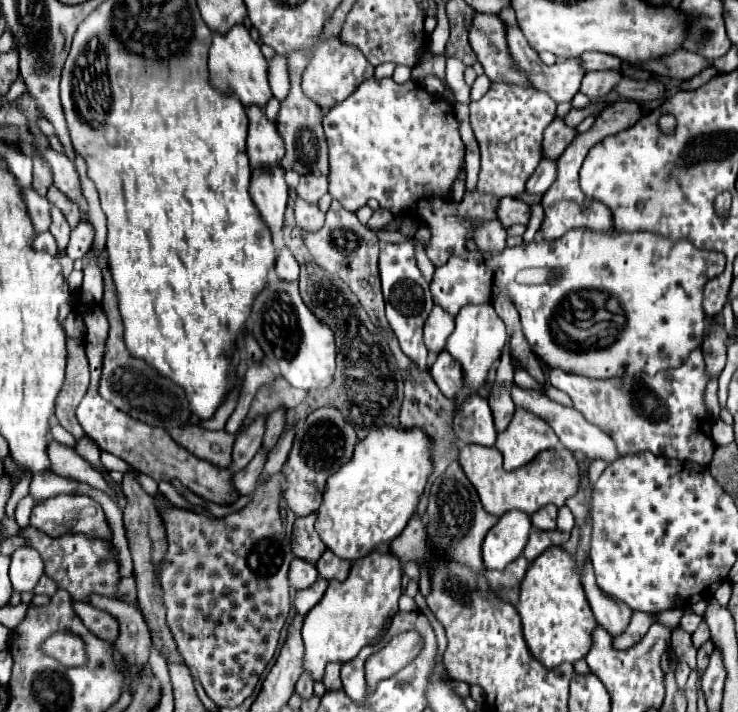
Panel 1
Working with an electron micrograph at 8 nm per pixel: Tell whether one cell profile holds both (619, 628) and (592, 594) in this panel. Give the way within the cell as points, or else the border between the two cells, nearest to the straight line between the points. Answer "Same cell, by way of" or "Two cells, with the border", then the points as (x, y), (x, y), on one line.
Same cell, by way of (615, 620)

